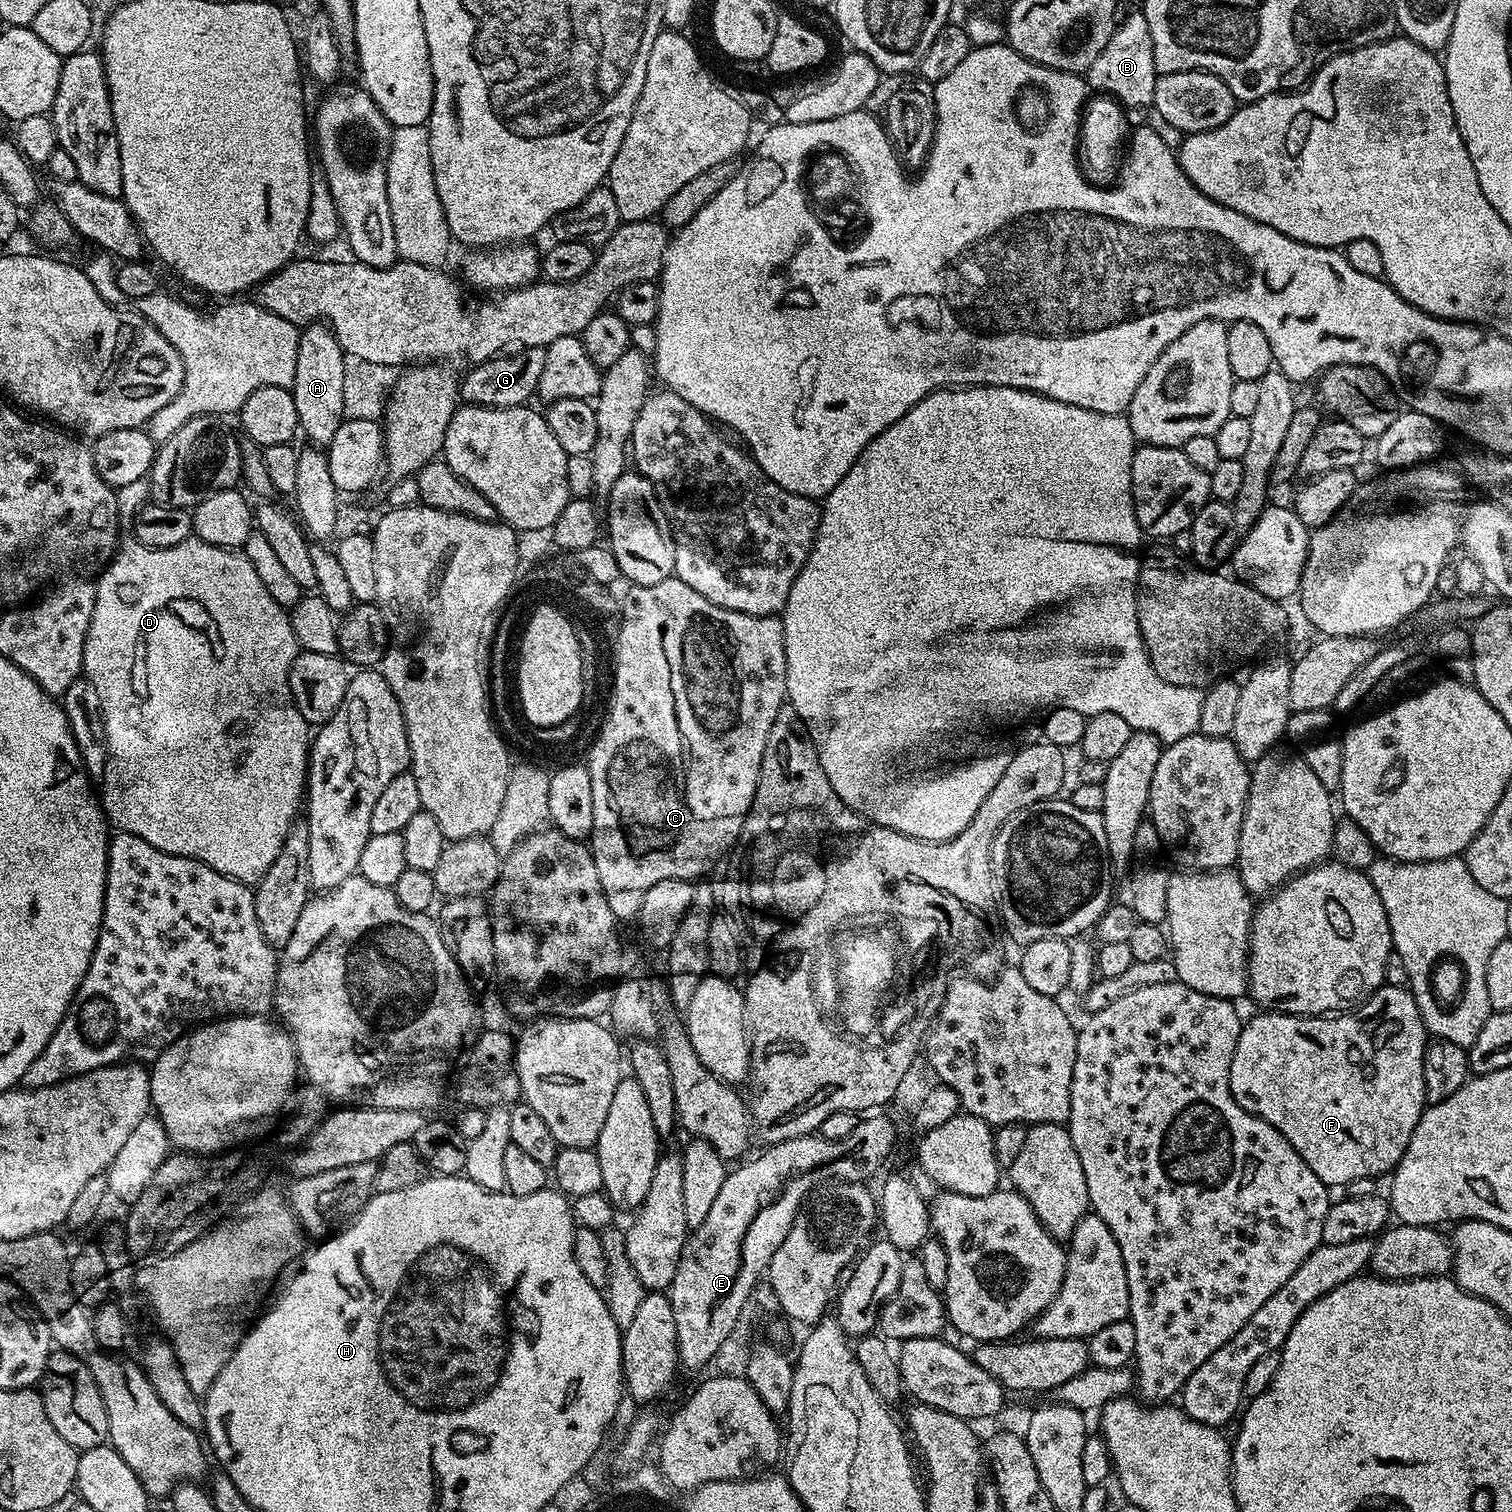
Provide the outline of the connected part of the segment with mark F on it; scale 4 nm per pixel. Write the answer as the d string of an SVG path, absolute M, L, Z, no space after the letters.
M1384 986L1381 987L1378 996L1379 999L1388 1000L1389 1020L1363 1020L1360 1016L1352 1016L1356 1014L1291 1016L1285 1012L1264 1010L1259 1013L1261 1016L1252 1016L1249 1020L1247 1017L1243 1021L1238 1046L1234 1046L1234 1058L1230 1062L1230 1090L1232 1097L1238 1102L1238 1106L1242 1106L1250 1114L1262 1118L1270 1126L1274 1126L1274 1130L1278 1130L1278 1134L1282 1134L1282 1138L1286 1138L1286 1142L1290 1142L1290 1146L1294 1146L1294 1150L1298 1150L1298 1154L1306 1162L1306 1166L1310 1166L1310 1170L1314 1170L1314 1174L1318 1174L1320 1181L1329 1186L1335 1186L1335 1184L1346 1186L1350 1182L1354 1182L1354 1178L1366 1178L1367 1176L1380 1178L1383 1177L1383 1172L1391 1173L1402 1158L1410 1138L1415 1134L1426 1107L1422 1062L1424 1061L1424 1048L1430 1042L1430 1037L1424 1028L1422 1014L1418 1010L1418 1002L1412 997L1411 991L1407 987Z

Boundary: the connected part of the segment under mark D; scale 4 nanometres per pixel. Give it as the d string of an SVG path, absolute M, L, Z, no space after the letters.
M128 538L128 540L121 539L115 556L109 560L96 581L94 614L90 618L90 630L86 630L86 642L84 643L83 675L94 686L94 690L98 692L98 702L102 710L102 722L106 730L108 761L106 762L106 770L102 777L102 783L104 783L104 800L102 796L102 807L109 825L111 825L113 829L121 832L138 834L138 838L142 842L150 842L150 846L154 846L166 854L201 860L206 866L218 870L218 874L229 876L235 880L241 880L242 883L249 886L259 884L260 880L266 874L266 870L270 870L270 865L274 862L274 858L278 858L278 850L282 850L282 846L286 842L286 834L292 829L292 825L297 823L298 816L296 816L296 811L298 811L299 808L301 811L302 797L306 792L308 754L310 751L310 726L302 718L302 714L290 694L290 666L294 662L294 658L297 654L298 645L294 638L291 615L289 615L285 608L278 606L274 602L274 598L270 598L269 592L266 591L266 586L262 586L262 578L258 578L254 566L250 566L250 562L245 558L243 551L214 546L210 542L195 538L183 540L182 542L178 542L178 546L170 546L169 548L147 548L146 545L142 542L138 542L135 538Z

